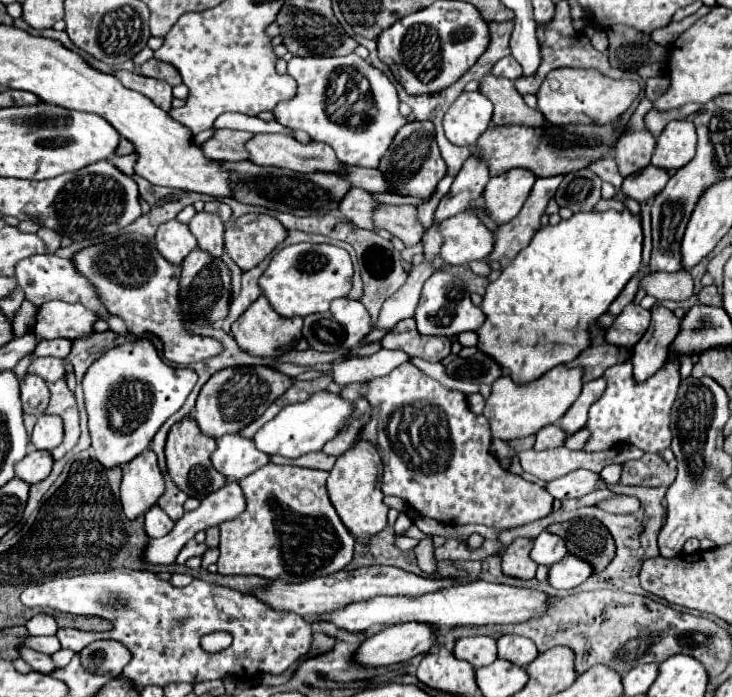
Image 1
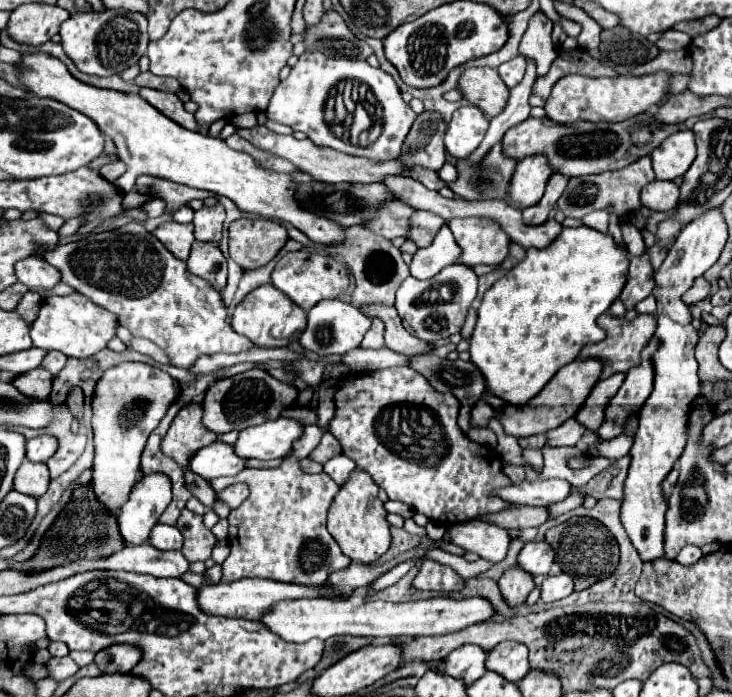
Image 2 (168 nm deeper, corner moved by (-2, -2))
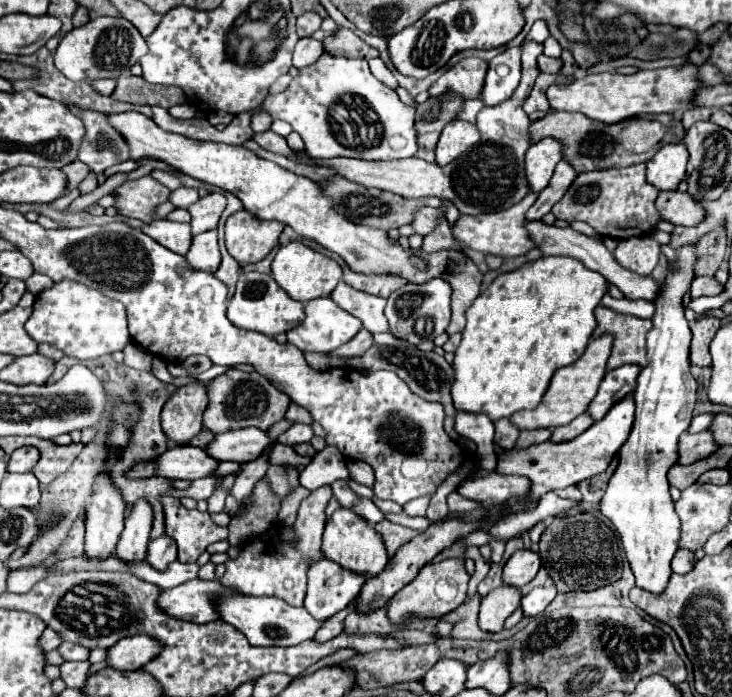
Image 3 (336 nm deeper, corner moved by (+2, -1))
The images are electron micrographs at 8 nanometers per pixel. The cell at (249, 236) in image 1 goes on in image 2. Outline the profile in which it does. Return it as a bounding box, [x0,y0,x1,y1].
[228,219,288,269]

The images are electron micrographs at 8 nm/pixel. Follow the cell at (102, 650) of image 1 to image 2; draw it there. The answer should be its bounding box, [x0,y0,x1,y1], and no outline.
[96,645,142,673]

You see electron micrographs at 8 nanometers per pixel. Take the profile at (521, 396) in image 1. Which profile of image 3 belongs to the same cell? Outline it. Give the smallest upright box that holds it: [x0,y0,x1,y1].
[510,334,612,430]

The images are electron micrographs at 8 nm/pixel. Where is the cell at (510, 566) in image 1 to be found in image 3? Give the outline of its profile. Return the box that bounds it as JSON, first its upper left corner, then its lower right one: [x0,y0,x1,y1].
[478,586,522,632]

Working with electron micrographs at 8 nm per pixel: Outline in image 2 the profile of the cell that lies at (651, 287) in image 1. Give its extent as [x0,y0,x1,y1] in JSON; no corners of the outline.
[684,277,710,305]

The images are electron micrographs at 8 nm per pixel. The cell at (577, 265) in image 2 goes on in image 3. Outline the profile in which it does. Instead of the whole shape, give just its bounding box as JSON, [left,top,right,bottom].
[452,256,610,420]

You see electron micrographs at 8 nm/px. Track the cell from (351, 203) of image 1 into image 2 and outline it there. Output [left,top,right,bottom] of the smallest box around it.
[364,201,416,239]

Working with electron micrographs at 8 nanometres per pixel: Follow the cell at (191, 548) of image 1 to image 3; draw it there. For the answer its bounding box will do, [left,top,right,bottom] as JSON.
[164,498,228,562]

